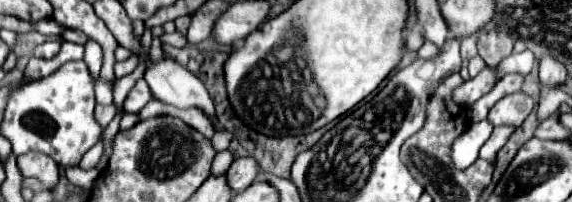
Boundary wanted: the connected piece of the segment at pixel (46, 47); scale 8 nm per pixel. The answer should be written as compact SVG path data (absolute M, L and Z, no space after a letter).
M59 40L46 41L35 47L33 55L35 55L35 57L39 57L39 59L51 59L51 57L55 57L55 55L59 53L60 47L61 42Z

